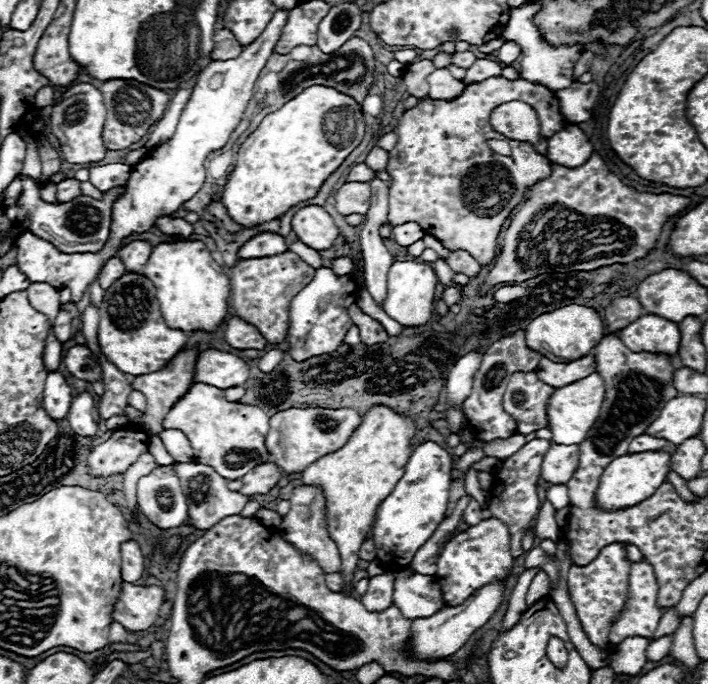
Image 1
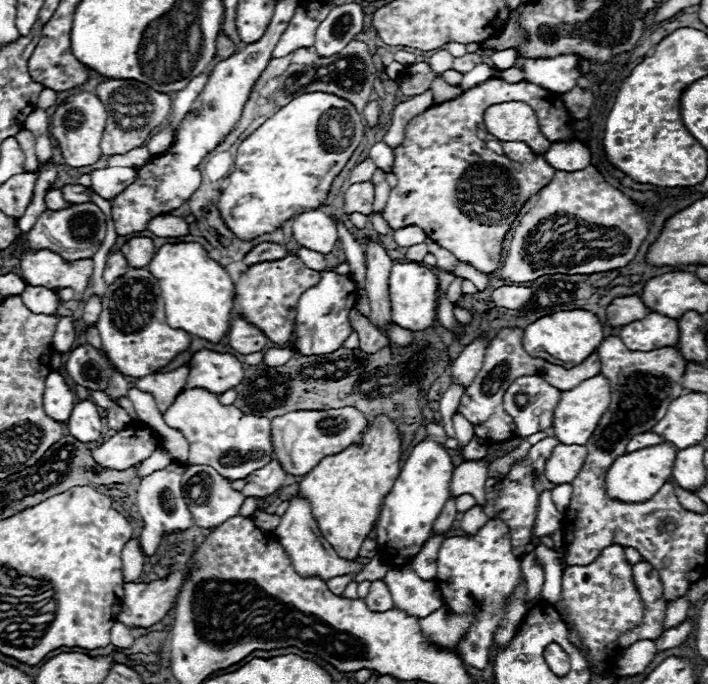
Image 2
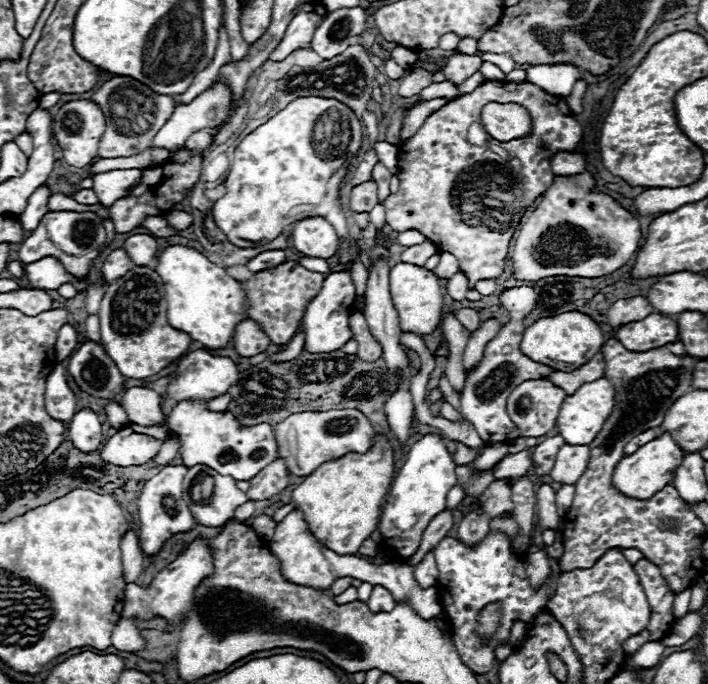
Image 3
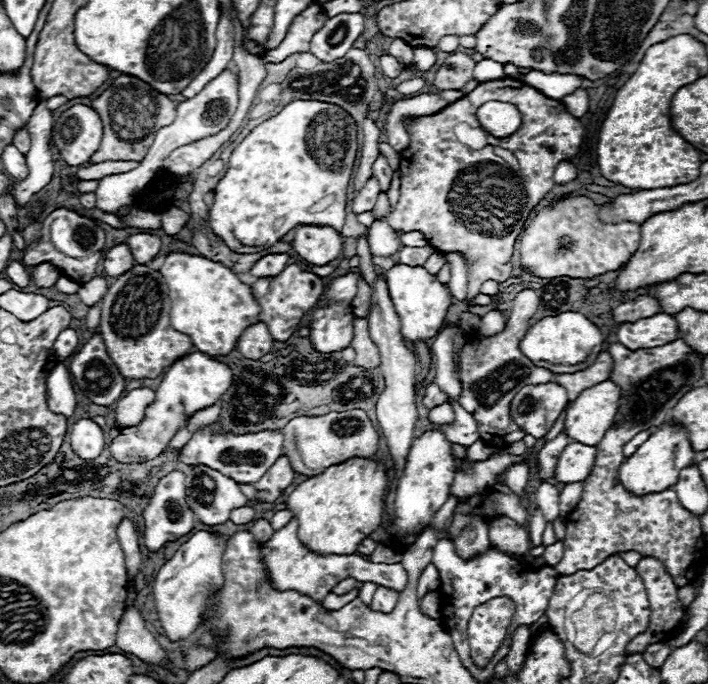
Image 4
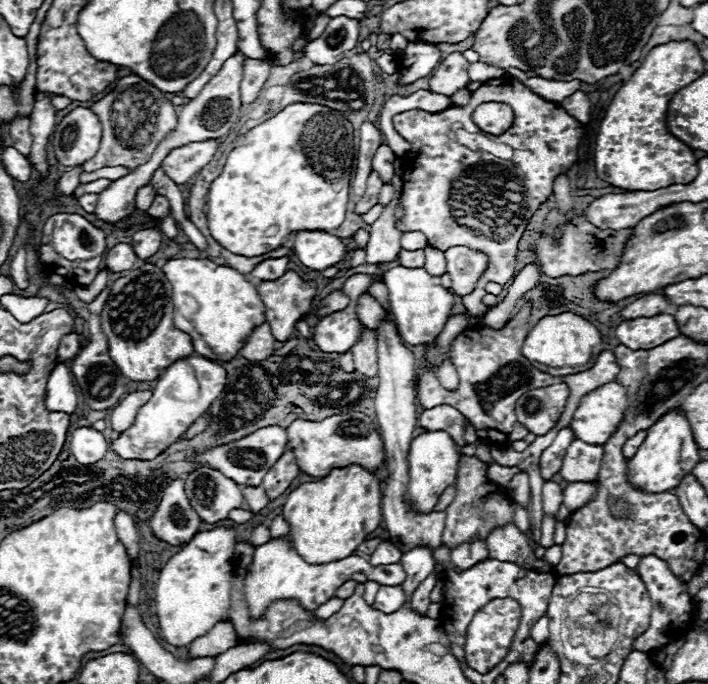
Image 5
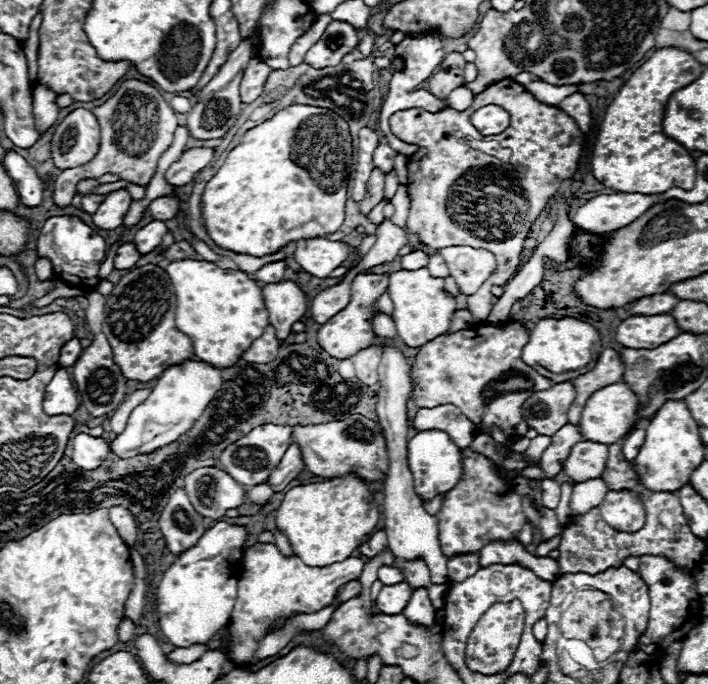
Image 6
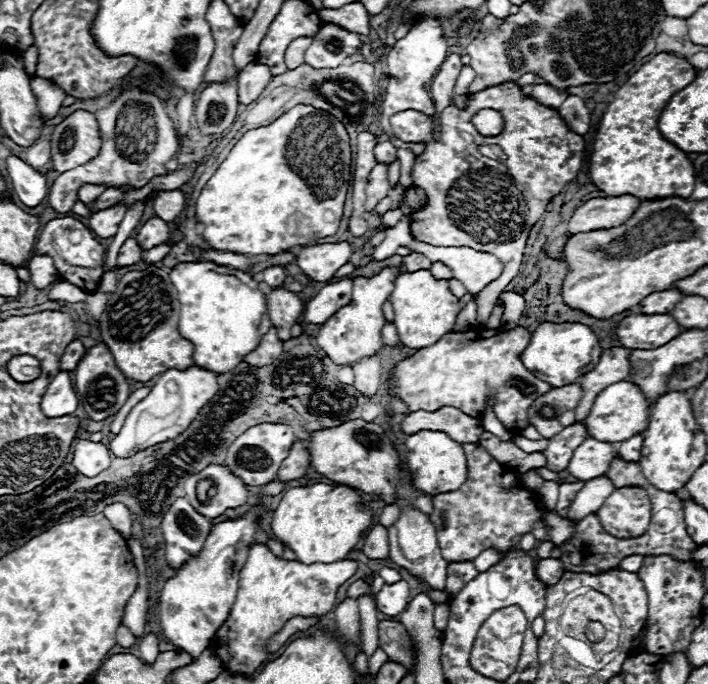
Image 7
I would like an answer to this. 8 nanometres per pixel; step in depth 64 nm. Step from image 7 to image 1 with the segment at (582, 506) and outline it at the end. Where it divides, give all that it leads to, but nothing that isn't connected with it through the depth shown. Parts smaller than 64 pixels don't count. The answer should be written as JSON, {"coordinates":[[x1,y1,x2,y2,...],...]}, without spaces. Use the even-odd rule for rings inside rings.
{"coordinates":[[554,484,554,486,550,486,550,488,546,490,546,498,548,498,548,502,550,502,556,510,564,508,564,506,568,504,568,488,566,488,566,484]]}

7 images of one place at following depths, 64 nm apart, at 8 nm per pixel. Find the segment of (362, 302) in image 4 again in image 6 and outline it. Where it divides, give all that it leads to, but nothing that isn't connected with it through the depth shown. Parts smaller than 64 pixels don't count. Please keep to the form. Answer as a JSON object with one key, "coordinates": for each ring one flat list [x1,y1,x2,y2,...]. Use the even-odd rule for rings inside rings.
{"coordinates":[[376,312,374,320,372,320,372,328,382,338,388,338,388,340,396,338,396,326,394,326,392,318,388,314,384,314,384,312]]}

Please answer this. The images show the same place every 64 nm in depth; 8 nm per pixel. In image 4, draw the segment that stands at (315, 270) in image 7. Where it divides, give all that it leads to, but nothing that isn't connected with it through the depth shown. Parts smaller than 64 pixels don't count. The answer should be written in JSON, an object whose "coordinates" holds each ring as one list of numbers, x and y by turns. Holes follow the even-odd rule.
{"coordinates":[[300,224,294,228,292,248,308,262,308,264,328,264,330,260,342,254,342,236,330,226,314,226]]}

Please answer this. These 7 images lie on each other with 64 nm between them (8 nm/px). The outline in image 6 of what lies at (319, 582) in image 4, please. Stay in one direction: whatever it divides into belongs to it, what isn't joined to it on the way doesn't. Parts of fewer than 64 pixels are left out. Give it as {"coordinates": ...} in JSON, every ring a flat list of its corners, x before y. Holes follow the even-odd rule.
{"coordinates":[[254,544,254,546,246,548,244,564,242,564,242,576,238,580,238,598,236,598,236,606,232,610,232,618,228,622,228,626,230,626,228,632,232,638,228,652,238,662,250,660,254,656,258,642,264,638,268,626,272,626,278,616,288,616,292,612,310,614,310,612,316,612,324,606,330,606,336,600,336,592,340,590,340,586,344,586,350,580,358,580,362,576,362,570,364,570,364,562,360,558,354,558,354,556,350,556,342,562,334,562,330,566,318,568,318,566,306,566,298,556,282,556,276,544],[380,566,380,568,378,568,378,580,386,586,386,584,398,584,398,582,402,582,404,576,402,576,402,572,400,572,398,568,394,568,394,566]]}

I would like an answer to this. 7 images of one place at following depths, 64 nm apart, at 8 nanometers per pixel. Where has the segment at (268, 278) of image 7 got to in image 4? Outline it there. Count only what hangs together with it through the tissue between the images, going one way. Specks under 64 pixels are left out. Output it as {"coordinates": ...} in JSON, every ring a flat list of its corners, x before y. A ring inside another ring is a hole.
{"coordinates":[[268,254,264,258,260,258,252,268,250,274,256,278,262,276,276,276,278,272,282,272,282,268,288,266,288,254]]}

